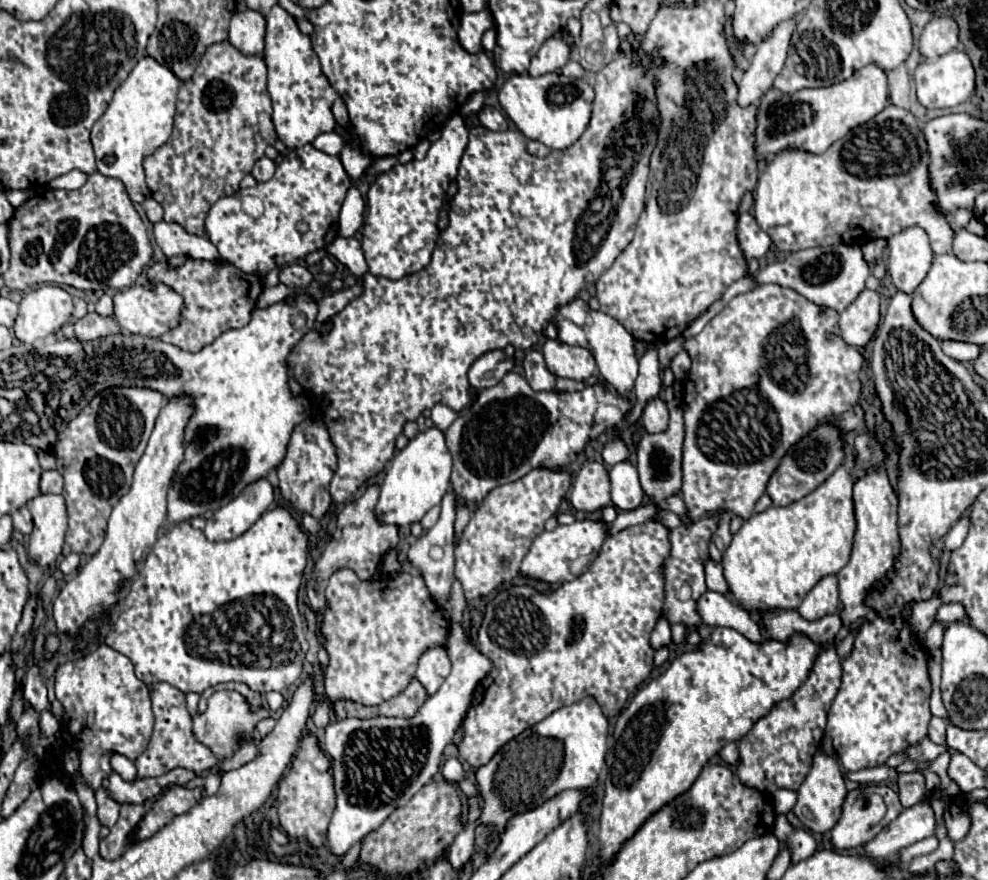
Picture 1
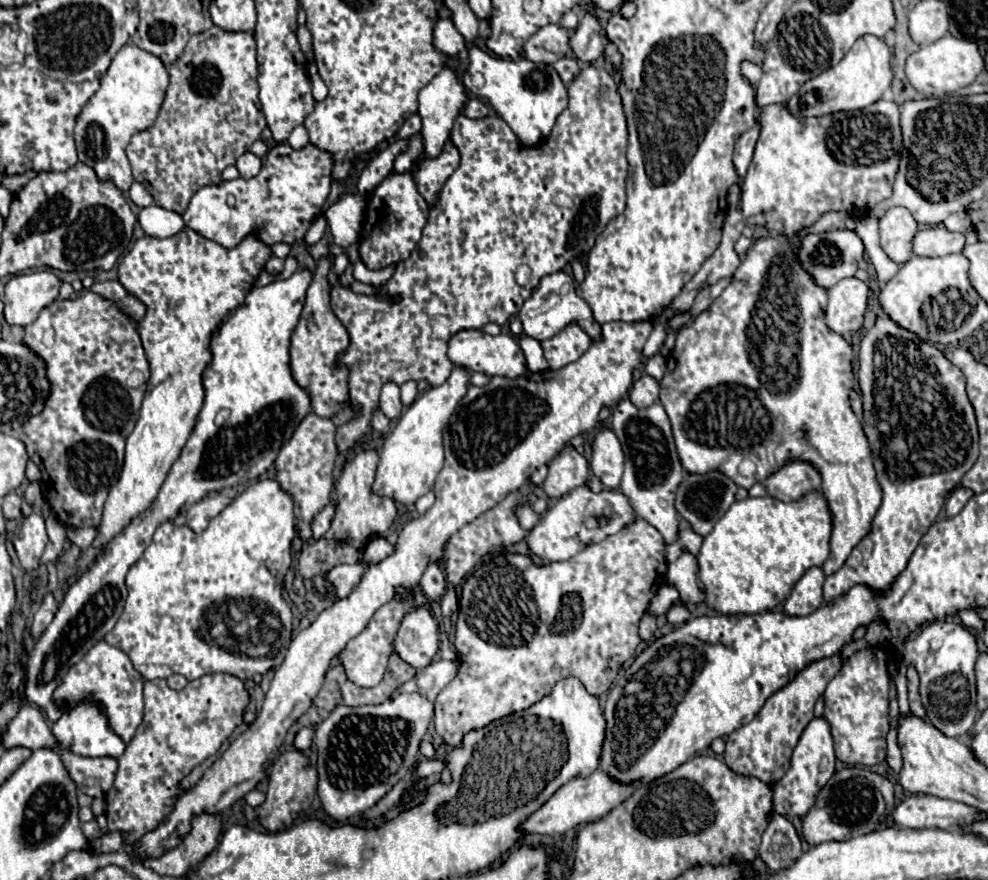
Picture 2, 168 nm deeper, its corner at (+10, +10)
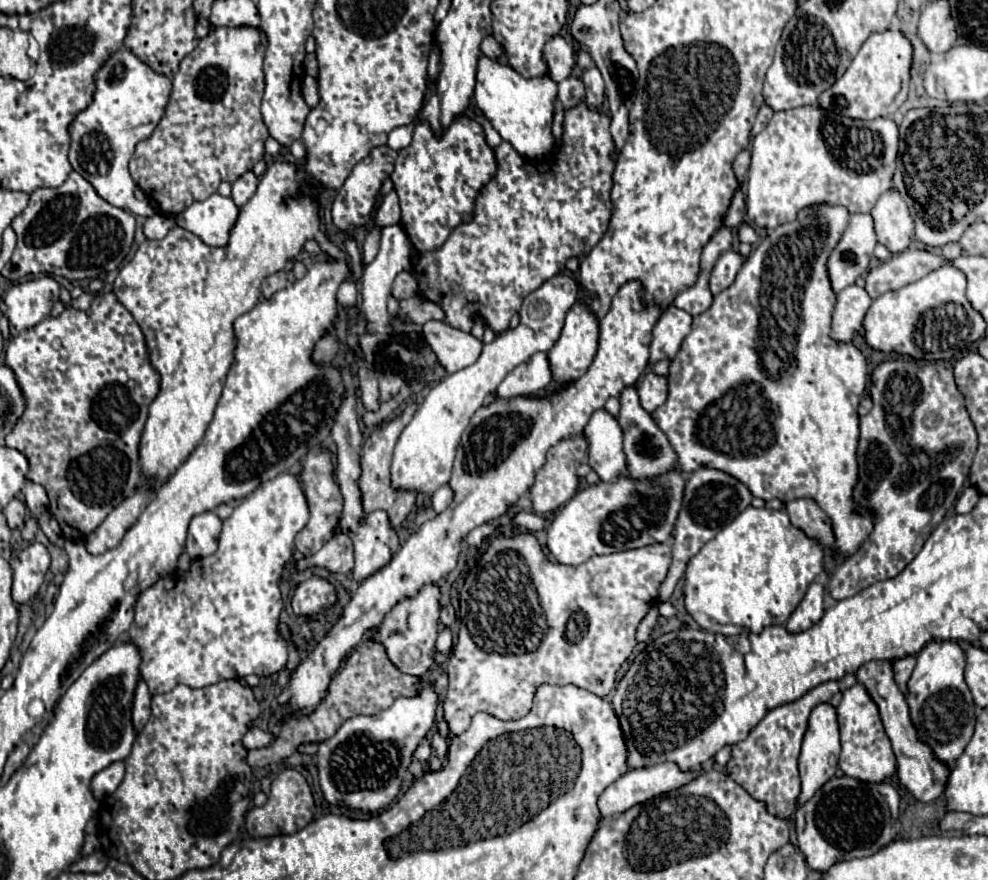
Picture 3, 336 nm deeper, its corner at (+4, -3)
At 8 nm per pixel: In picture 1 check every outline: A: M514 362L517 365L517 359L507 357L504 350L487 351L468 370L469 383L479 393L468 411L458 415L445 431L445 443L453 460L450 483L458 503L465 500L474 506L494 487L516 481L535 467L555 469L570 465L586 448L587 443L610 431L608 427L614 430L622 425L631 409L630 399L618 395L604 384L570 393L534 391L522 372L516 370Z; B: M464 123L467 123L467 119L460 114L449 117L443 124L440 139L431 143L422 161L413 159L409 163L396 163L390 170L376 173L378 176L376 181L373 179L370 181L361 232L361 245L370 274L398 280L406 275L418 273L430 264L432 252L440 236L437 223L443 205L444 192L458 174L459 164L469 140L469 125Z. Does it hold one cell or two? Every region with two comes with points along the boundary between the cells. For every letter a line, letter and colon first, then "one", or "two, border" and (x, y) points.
A: two, border (515, 370), (510, 370), (492, 386), (478, 391)
B: one

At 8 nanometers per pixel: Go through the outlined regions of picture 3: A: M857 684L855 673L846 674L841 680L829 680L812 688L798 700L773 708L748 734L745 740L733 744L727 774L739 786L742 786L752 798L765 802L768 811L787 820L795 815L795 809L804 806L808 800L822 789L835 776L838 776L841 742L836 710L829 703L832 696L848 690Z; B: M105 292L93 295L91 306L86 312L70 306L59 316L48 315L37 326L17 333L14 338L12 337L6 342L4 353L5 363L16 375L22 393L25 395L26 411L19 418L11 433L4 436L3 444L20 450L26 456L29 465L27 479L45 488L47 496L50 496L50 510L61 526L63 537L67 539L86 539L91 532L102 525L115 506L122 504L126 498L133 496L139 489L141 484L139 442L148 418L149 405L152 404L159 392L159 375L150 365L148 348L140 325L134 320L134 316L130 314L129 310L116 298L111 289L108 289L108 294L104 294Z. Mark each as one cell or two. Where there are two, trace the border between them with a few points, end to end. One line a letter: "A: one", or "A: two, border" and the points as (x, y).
A: two, border (828, 703), (820, 703), (809, 714), (797, 757), (800, 790), (794, 803), (795, 808)
B: one

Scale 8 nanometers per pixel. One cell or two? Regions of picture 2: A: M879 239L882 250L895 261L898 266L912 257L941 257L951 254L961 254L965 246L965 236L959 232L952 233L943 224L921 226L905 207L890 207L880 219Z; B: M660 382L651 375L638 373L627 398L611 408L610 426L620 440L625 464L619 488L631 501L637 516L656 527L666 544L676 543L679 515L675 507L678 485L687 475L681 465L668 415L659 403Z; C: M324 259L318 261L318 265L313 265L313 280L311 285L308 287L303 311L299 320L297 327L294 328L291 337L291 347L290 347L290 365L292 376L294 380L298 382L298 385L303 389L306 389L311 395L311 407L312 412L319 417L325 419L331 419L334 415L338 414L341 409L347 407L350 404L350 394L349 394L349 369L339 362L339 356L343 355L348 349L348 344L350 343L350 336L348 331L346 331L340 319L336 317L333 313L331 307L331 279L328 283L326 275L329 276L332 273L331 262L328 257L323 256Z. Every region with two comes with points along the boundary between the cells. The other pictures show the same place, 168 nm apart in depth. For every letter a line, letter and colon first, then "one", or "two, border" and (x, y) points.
A: two, border (921, 226), (911, 238), (912, 255)
B: two, border (627, 398), (640, 407), (658, 402)
C: one

